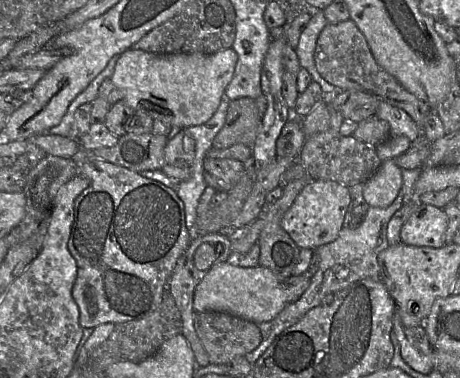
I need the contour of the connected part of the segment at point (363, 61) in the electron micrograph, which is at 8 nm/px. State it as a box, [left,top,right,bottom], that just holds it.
[314,18,431,133]

